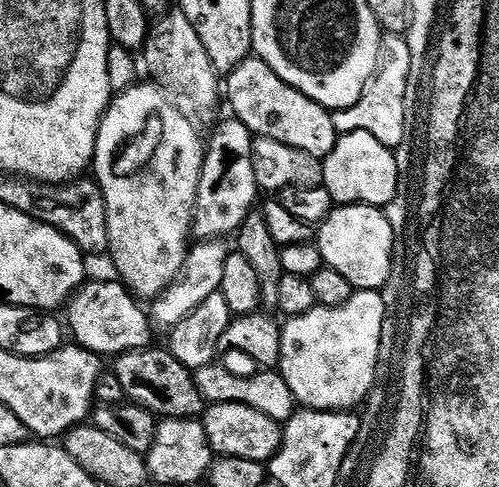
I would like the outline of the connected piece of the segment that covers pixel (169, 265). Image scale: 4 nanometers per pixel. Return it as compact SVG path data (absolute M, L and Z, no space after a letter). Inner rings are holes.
M136 83L118 92L101 120L91 166L92 172L97 172L95 181L106 205L109 236L107 253L113 256L113 265L118 273L116 276L124 282L130 293L141 299L160 296L185 265L191 248L201 166L207 150L203 141L201 145L196 127L169 102L168 96L170 94L164 88L153 83Z

